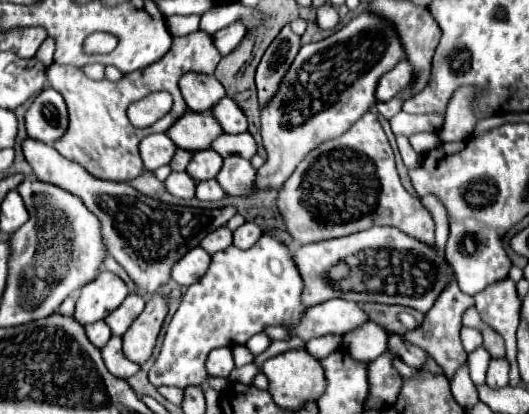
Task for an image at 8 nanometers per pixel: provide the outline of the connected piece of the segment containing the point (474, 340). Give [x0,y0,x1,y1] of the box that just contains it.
[460,327,483,353]

